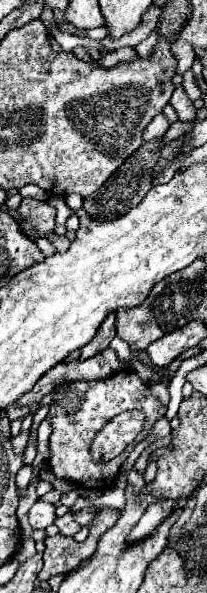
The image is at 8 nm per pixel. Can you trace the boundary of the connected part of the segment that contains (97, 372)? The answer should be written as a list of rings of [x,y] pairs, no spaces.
[[[111,348],[103,350],[101,354],[97,354],[89,360],[59,362],[47,374],[43,374],[43,378],[39,378],[39,382],[27,394],[23,394],[17,400],[17,406],[29,406],[29,404],[41,402],[41,398],[45,394],[49,394],[51,388],[55,388],[57,384],[61,384],[65,380],[99,380],[99,378],[107,378],[119,370],[125,370],[125,366]]]

